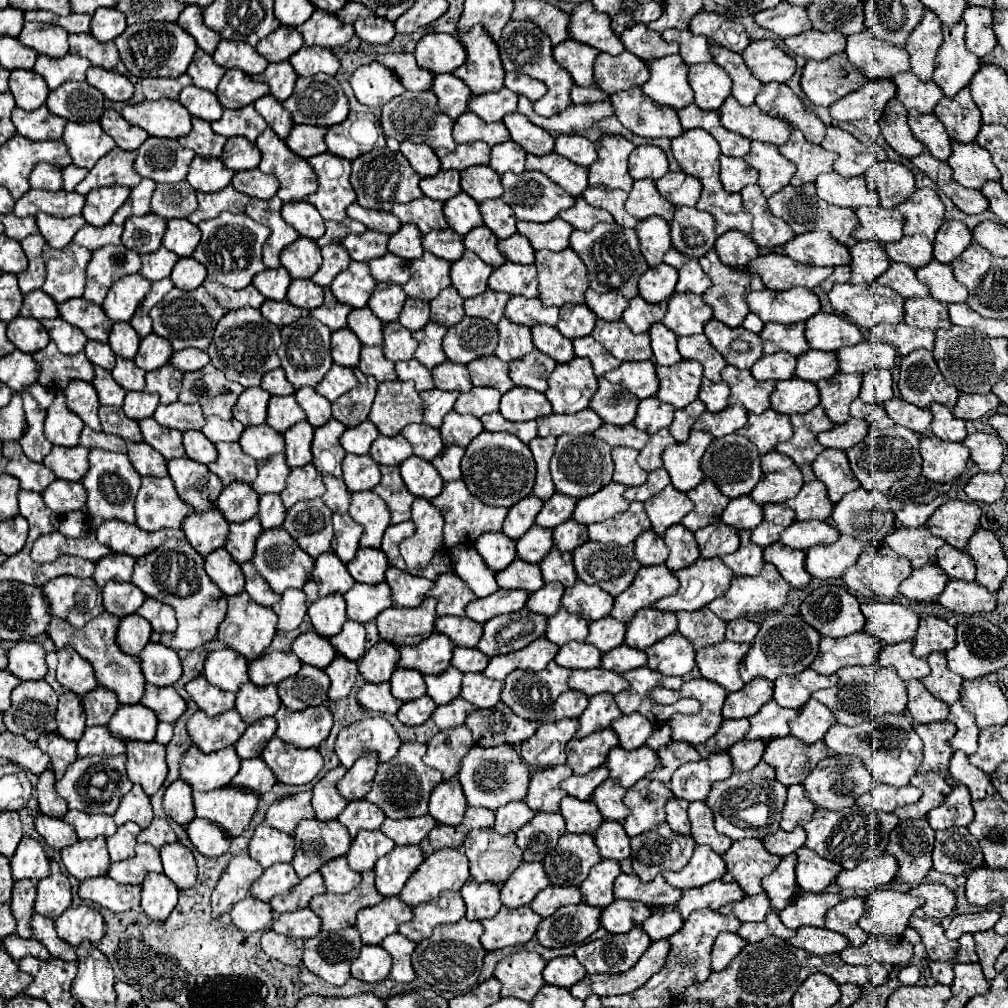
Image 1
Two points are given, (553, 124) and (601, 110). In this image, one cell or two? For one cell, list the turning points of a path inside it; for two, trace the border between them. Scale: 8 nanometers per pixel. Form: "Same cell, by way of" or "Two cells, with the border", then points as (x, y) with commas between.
Same cell, by way of (577, 115)

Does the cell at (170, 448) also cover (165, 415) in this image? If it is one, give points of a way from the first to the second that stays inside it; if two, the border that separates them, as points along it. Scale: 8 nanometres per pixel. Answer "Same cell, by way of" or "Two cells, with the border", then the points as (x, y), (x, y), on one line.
Two cells, with the border (153, 417), (154, 420), (156, 420), (156, 422), (160, 424), (160, 426), (165, 426), (166, 428), (171, 428), (183, 432)

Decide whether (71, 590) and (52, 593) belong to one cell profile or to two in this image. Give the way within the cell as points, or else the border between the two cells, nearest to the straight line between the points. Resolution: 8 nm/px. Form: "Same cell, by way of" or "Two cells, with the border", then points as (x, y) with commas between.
Same cell, by way of (61, 593)

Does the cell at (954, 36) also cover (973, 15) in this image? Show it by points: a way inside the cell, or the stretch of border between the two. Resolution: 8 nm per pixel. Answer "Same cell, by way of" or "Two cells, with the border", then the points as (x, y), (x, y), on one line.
Two cells, with the border (963, 21), (966, 25), (964, 36), (966, 48), (970, 52), (972, 52), (972, 54), (975, 54), (980, 60)

